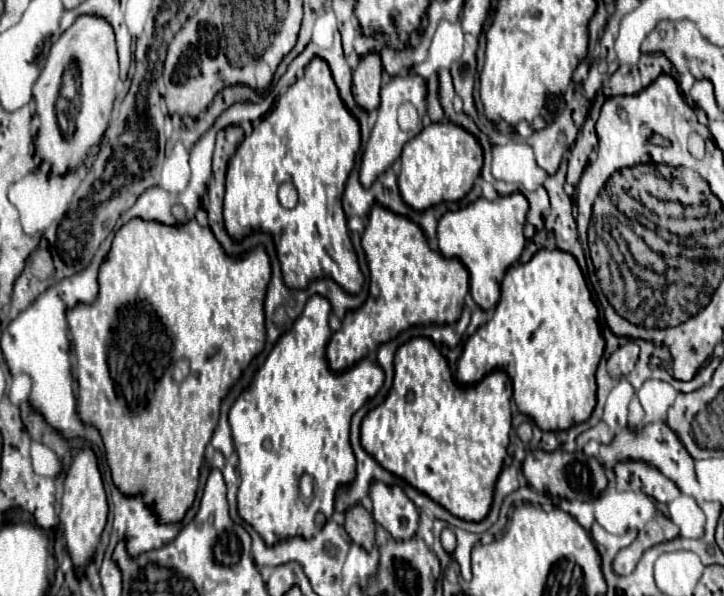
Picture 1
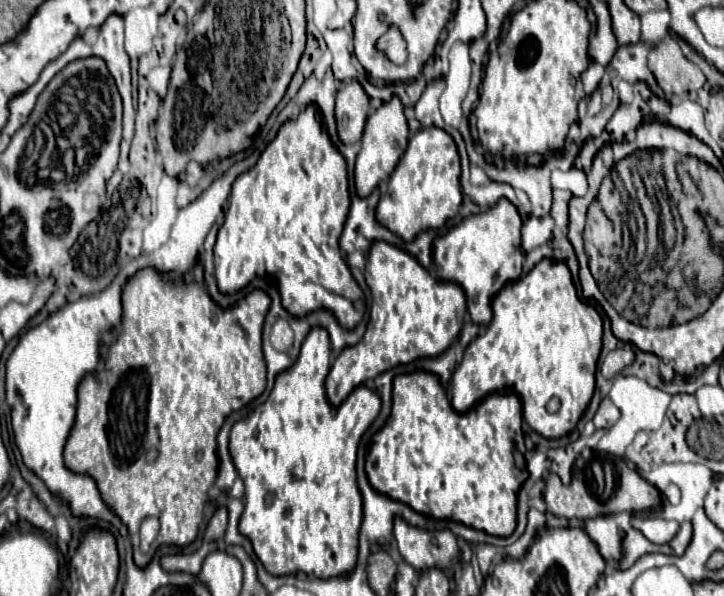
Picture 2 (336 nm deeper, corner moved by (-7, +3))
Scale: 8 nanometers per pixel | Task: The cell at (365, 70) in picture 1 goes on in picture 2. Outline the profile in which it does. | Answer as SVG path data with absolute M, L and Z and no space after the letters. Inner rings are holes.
M349 80L337 94L335 116L337 116L337 132L345 144L353 144L361 140L365 120L369 114L369 96L357 80Z

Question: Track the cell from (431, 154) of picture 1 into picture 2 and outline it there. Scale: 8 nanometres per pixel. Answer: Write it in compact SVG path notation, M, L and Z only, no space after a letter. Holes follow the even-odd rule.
M435 126L421 128L415 136L411 136L407 152L391 174L389 192L377 206L379 222L387 224L387 228L403 236L403 240L413 240L423 230L441 228L459 212L463 200L459 176L461 164L453 138Z

